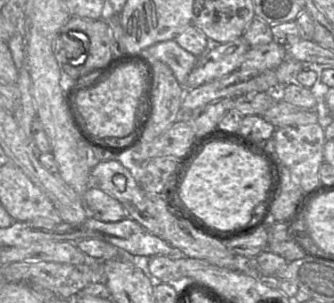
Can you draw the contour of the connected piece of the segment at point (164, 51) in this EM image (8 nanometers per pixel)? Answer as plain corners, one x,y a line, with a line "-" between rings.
174,39
156,43
143,50
141,54
146,58
155,58
168,65
183,87
198,59
179,46

